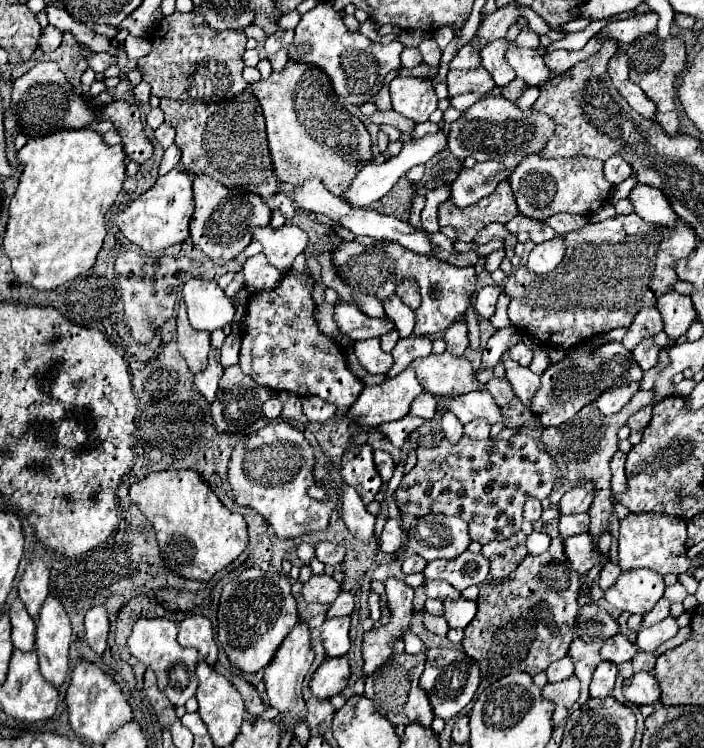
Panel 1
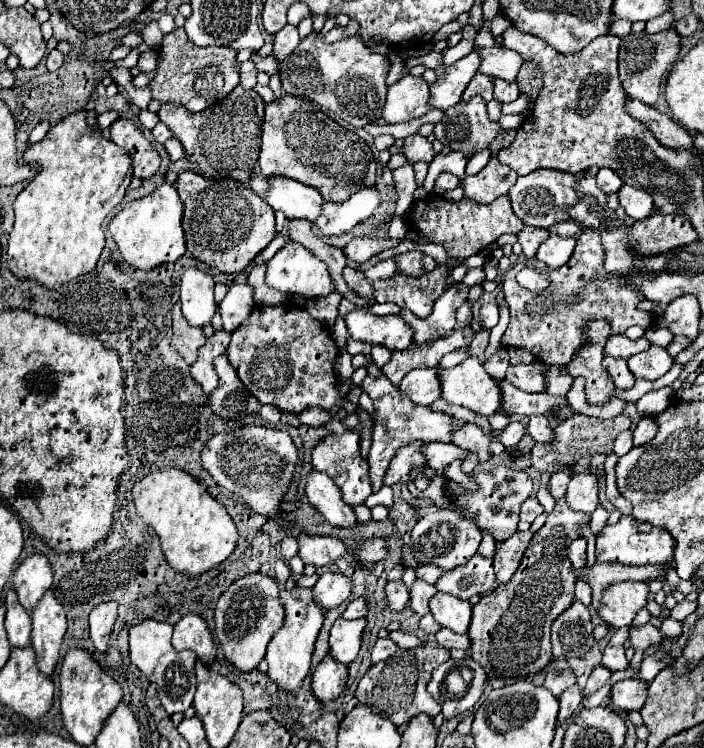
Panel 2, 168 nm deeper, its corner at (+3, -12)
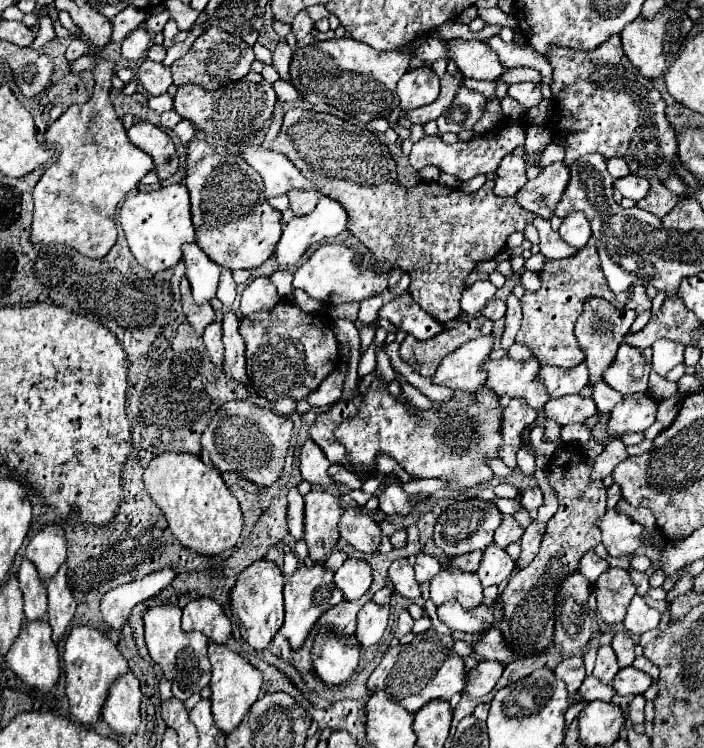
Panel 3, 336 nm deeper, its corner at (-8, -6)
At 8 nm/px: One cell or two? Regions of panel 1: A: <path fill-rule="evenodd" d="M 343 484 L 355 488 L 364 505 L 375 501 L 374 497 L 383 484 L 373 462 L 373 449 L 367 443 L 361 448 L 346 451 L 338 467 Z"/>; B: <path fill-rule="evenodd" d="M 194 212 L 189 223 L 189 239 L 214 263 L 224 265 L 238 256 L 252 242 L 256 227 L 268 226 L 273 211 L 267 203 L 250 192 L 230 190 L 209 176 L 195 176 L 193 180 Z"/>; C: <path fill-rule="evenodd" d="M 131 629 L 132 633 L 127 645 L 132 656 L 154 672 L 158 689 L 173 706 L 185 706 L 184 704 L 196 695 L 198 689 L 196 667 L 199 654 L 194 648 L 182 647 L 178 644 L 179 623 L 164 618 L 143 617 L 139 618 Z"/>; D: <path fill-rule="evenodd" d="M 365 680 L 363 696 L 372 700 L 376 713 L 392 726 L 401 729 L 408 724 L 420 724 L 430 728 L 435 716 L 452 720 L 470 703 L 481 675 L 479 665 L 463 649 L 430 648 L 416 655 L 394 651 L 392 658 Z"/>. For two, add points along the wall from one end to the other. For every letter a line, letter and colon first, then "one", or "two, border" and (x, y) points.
A: one
B: one
C: one
D: two, border (425, 652), (425, 662), (417, 684), (426, 694), (434, 716)

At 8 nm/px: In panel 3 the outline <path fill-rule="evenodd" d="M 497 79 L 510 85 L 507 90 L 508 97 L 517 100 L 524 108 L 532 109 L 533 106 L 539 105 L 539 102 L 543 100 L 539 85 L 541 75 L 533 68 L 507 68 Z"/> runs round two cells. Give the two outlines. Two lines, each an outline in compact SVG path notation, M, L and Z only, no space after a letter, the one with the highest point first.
M514 67L505 69L505 72L497 79L502 80L502 82L505 82L508 85L520 82L540 83L541 75L533 68Z
M520 82L510 85L508 88L508 97L517 100L517 102L524 106L524 108L532 109L533 106L539 105L543 100L541 94L541 86L539 83Z

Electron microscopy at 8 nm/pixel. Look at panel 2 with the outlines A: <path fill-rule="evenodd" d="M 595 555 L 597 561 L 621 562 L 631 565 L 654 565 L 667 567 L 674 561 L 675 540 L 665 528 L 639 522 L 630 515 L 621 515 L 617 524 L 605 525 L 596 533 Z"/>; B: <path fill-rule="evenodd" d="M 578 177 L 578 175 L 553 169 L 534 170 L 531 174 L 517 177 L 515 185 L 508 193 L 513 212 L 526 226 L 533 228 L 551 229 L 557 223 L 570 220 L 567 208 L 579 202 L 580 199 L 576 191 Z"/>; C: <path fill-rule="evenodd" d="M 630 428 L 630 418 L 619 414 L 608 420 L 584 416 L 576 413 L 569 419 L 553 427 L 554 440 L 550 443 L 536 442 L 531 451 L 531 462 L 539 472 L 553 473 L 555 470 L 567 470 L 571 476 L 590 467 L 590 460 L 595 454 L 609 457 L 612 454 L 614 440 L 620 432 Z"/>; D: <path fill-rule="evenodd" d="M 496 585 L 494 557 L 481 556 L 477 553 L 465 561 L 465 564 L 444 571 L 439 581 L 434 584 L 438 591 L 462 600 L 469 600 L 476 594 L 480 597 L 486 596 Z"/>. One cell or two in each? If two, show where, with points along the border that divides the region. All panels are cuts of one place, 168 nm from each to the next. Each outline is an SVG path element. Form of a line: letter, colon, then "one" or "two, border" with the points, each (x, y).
A: one
B: one
C: one
D: one

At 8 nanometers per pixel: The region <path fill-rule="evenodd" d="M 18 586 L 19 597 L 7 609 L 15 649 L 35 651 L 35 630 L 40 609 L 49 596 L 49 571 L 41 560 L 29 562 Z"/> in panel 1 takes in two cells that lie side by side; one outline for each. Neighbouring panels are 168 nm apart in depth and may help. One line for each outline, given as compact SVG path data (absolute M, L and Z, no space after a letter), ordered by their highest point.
M41 560L29 562L25 570L17 585L18 594L36 624L42 604L49 596L49 571Z
M20 598L7 609L11 620L11 640L15 649L22 652L35 651L35 630L37 625L28 614Z

